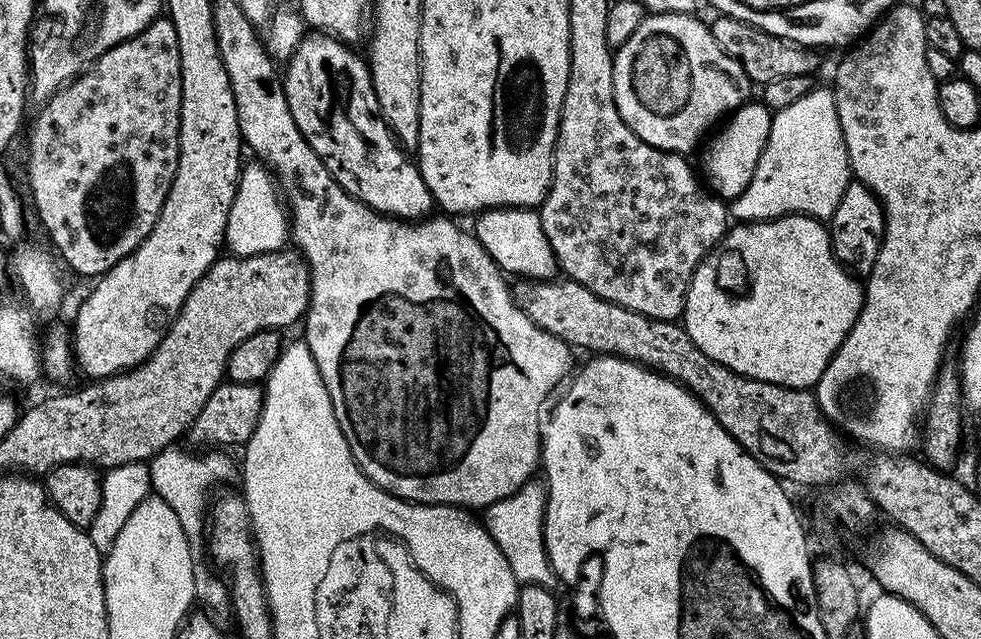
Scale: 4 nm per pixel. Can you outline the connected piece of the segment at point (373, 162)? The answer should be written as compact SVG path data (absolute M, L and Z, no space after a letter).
M312 30L305 33L287 61L287 70L284 70L283 82L290 114L294 114L294 122L304 135L304 140L310 142L314 154L322 158L334 182L338 182L338 186L342 186L346 194L361 200L363 204L384 216L415 222L431 213L428 211L434 208L432 195L422 178L417 161L408 157L411 155L401 147L380 114L367 61L350 48L353 47L345 41L325 32Z

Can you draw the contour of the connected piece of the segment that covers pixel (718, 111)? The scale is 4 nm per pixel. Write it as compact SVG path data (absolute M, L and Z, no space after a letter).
M653 12L645 15L630 38L615 49L612 57L614 98L618 114L626 126L638 134L638 138L664 152L691 153L691 148L705 139L704 131L712 123L715 125L721 118L753 99L754 85L744 67L730 58L730 54L726 54L718 42L714 42L711 27L698 19L695 15L686 13Z

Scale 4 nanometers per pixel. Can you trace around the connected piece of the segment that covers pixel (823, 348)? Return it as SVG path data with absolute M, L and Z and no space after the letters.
M780 216L776 220L754 220L740 222L729 227L728 233L714 245L708 257L694 270L692 281L688 287L688 293L684 299L684 314L682 323L690 334L690 338L714 362L726 366L743 376L749 376L762 382L774 382L787 388L811 389L822 378L826 366L832 361L832 356L842 346L842 342L848 337L848 331L854 326L858 314L864 305L864 290L859 280L849 272L843 264L837 260L832 249L832 238L829 229L815 216Z

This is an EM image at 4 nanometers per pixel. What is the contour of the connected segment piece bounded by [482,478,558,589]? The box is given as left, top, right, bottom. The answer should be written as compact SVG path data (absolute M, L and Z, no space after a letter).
M540 478L527 480L514 494L494 502L483 509L482 523L494 538L498 550L510 562L510 570L521 585L537 584L555 589L558 577L548 562L548 551L544 545L544 508L548 505L548 489Z

